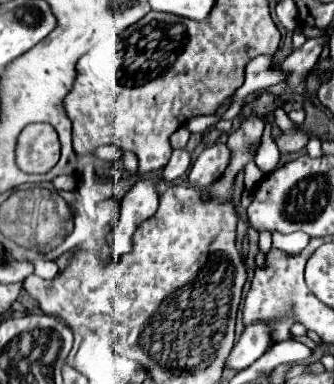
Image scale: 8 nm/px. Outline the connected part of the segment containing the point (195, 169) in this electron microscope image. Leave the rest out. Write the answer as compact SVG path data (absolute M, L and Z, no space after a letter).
M217 142L213 146L205 148L197 156L193 166L189 168L189 174L187 174L189 186L193 186L193 188L207 188L217 178L221 178L221 174L229 166L229 160L231 160L231 150L227 148L227 144Z

